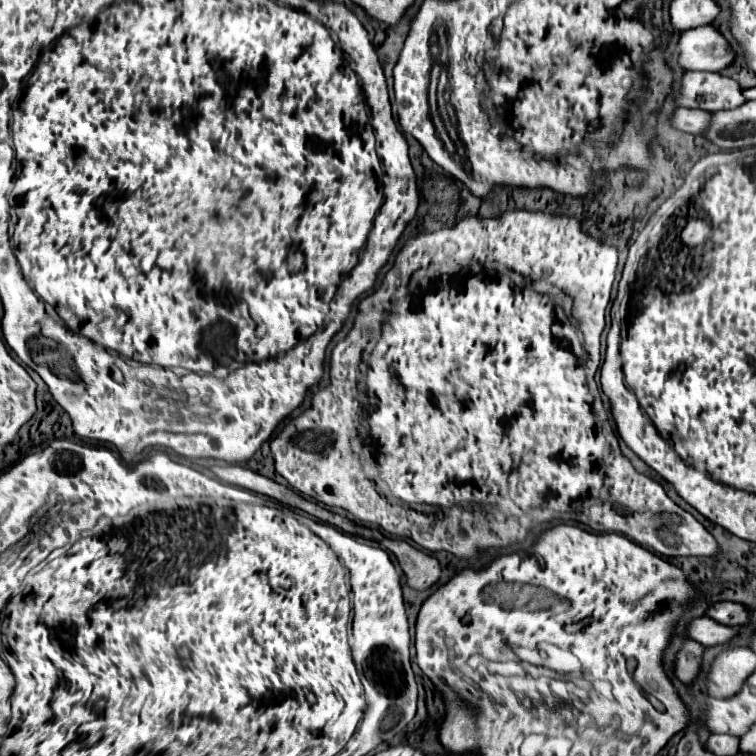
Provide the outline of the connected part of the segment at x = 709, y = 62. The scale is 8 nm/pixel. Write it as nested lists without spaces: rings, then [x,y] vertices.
[[[714,25],[688,29],[680,37],[678,61],[688,71],[722,71],[734,59],[732,45]]]

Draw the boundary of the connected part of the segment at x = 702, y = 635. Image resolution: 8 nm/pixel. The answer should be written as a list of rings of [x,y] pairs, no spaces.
[[[700,617],[694,619],[688,625],[688,633],[694,641],[700,641],[704,647],[712,647],[712,645],[726,645],[730,643],[734,637],[738,637],[738,629],[734,627],[726,627],[710,617]]]

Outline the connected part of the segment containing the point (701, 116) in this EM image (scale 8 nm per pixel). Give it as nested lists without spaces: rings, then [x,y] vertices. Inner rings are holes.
[[[676,109],[672,123],[676,129],[686,131],[686,133],[694,133],[694,135],[702,135],[704,129],[708,129],[712,119],[712,113],[704,113],[700,109]]]

